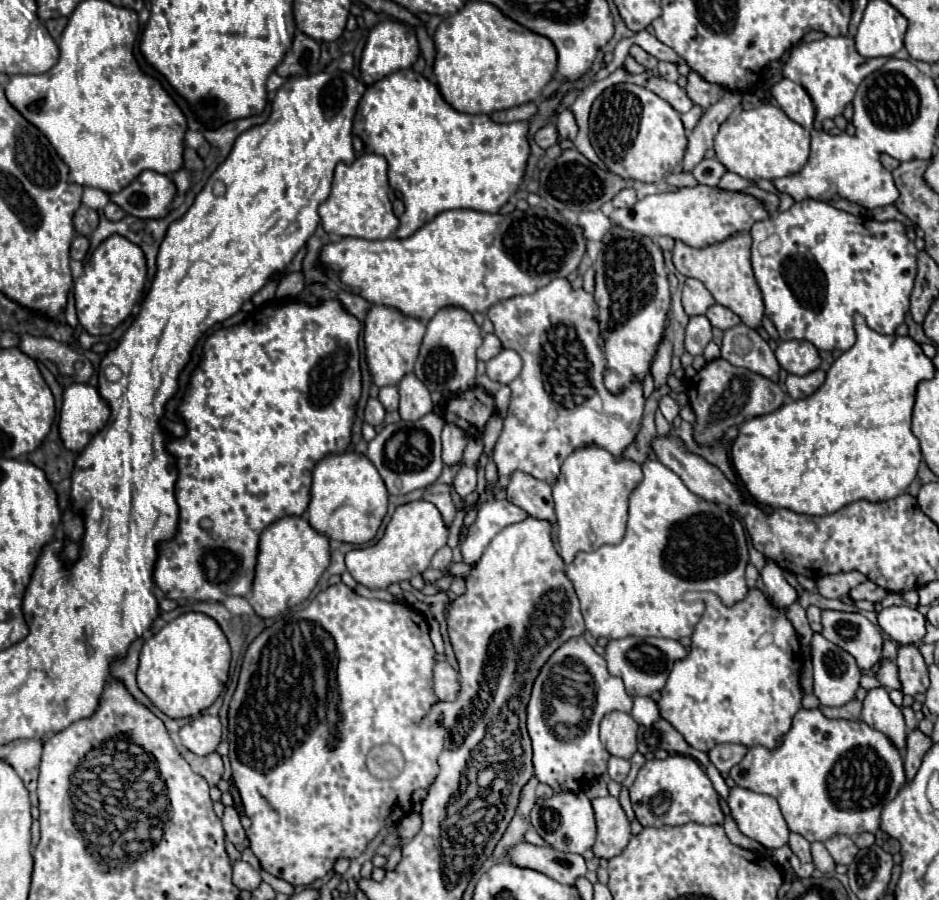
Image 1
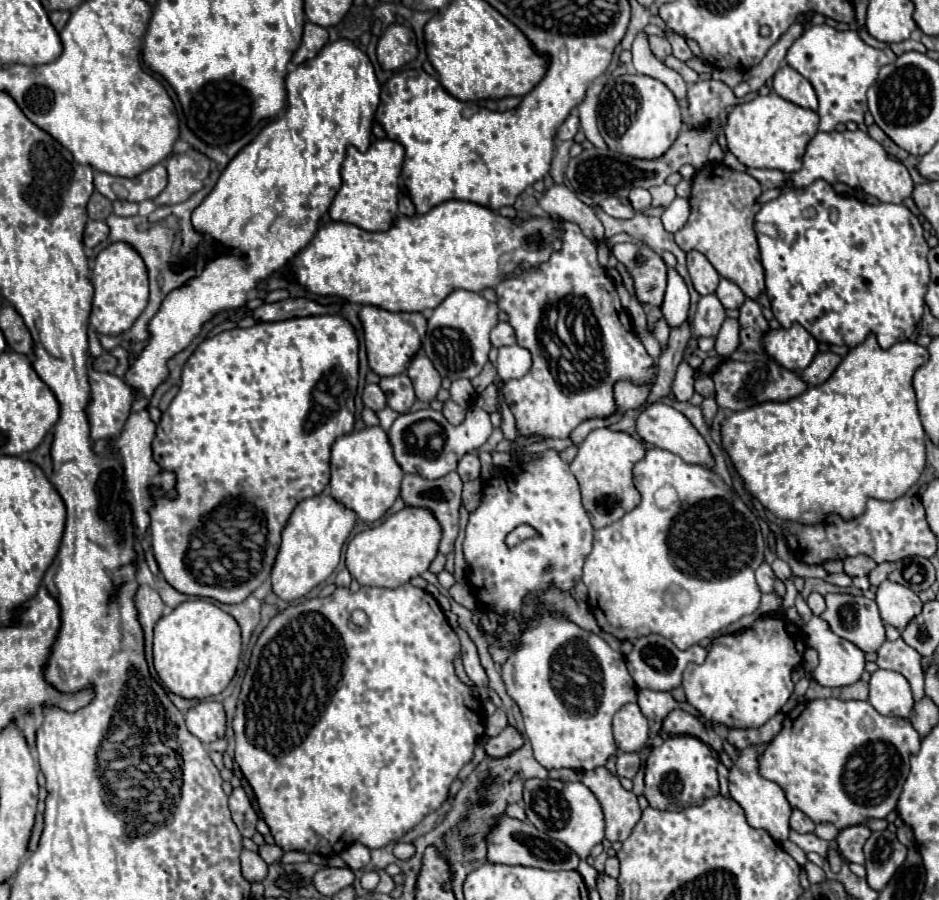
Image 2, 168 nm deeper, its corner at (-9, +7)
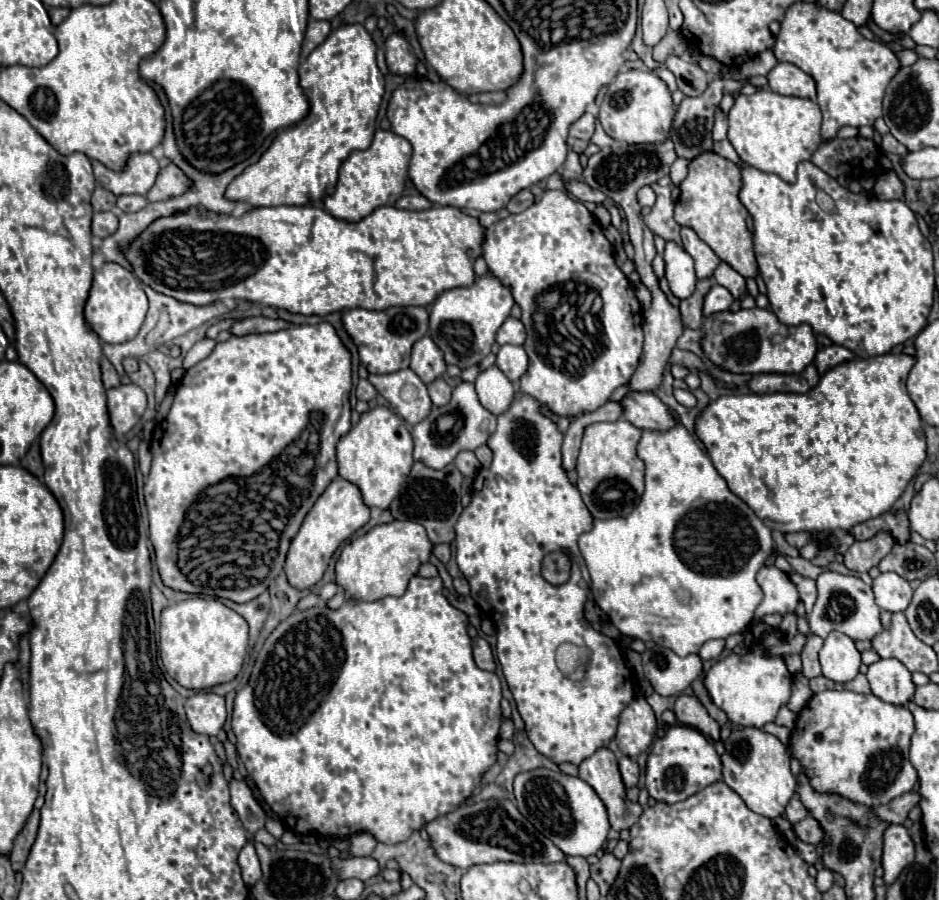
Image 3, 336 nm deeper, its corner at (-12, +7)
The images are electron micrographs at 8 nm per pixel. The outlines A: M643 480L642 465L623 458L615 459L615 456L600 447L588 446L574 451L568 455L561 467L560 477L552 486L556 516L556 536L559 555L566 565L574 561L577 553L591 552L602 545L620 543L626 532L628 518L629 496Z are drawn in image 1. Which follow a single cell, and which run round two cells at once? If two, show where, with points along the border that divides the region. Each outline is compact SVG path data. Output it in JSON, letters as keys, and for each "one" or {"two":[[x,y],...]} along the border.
{"A":"one"}

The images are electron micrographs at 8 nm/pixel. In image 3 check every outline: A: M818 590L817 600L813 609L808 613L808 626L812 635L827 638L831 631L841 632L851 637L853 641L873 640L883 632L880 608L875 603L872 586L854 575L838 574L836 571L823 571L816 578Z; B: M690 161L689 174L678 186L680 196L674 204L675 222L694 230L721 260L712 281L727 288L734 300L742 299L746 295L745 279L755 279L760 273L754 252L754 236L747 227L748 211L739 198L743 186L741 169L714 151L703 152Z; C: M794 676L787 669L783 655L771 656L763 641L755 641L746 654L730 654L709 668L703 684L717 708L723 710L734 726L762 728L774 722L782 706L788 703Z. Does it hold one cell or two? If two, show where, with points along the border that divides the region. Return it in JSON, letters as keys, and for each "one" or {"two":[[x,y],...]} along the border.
{"A":"one","B":{"two":[[721,262],[727,263],[745,278]]},"C":"one"}

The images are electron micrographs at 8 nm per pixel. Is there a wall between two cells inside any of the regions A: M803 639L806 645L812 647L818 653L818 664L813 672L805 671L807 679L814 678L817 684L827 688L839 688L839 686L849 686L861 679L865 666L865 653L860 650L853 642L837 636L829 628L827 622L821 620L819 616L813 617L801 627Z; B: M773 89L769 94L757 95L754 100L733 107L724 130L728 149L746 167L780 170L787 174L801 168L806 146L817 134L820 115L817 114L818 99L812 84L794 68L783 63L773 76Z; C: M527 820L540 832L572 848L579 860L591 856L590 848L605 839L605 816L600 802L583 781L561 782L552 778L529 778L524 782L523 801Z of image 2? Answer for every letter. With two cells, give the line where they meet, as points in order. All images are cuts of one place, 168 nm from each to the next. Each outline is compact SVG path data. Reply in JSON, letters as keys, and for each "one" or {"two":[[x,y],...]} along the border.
{"A":"one","B":{"two":[[772,92],[774,91],[793,103],[816,111]]},"C":"one"}

